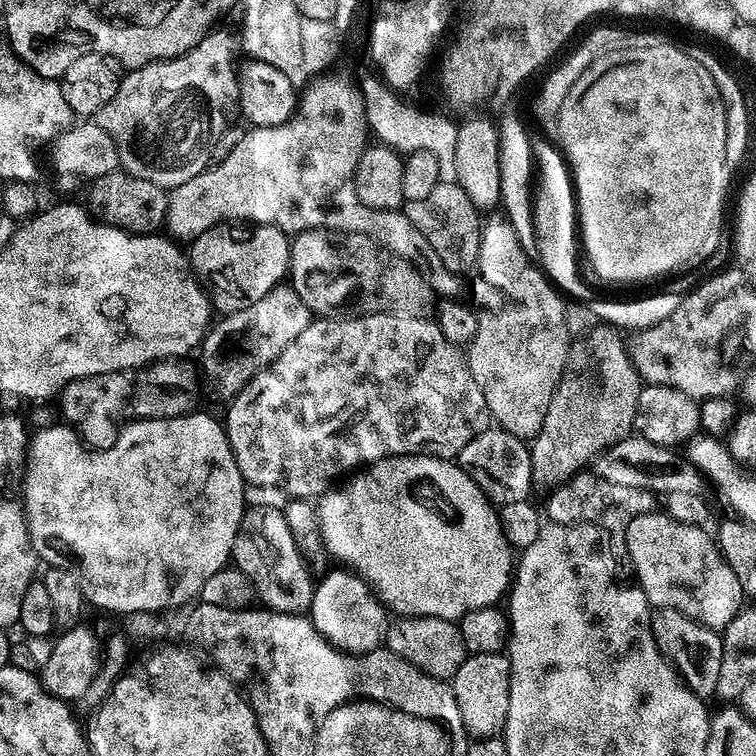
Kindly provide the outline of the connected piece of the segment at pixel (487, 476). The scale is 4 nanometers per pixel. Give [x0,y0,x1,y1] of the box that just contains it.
[458,426,533,505]

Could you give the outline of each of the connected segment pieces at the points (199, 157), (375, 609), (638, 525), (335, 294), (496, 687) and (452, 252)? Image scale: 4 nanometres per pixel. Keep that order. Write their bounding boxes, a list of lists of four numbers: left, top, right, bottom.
[[94,34,238,190],[312,571,390,652],[622,510,746,630],[287,229,438,318],[451,655,510,740],[402,183,482,274]]

